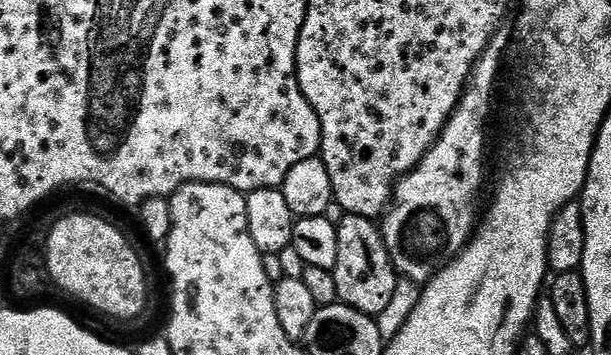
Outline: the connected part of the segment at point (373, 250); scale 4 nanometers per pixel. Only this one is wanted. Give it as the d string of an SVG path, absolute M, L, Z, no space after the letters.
M345 213L342 218L337 223L337 262L330 272L334 280L335 297L347 306L376 318L388 307L399 275L383 244L381 229L371 219L358 214Z

